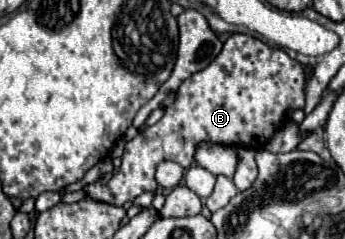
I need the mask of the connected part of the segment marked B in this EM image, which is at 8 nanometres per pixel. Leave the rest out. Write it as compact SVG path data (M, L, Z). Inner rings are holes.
M235 33L225 41L211 65L183 81L163 117L153 127L139 131L139 135L125 145L123 163L111 173L109 181L87 185L85 191L97 201L125 205L157 187L155 169L161 161L175 161L187 169L195 163L195 149L203 141L263 149L285 123L287 113L303 107L305 71L301 63L291 59L283 49L271 47L261 39Z

